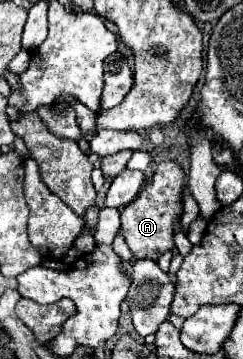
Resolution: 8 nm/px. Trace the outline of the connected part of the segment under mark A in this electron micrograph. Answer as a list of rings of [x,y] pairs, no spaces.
[[[166,161],[158,165],[156,175],[152,177],[150,183],[142,187],[138,197],[122,209],[120,233],[136,259],[158,261],[166,251],[174,249],[174,225],[180,221],[184,211],[182,201],[184,187],[186,187],[184,169],[176,161]]]

